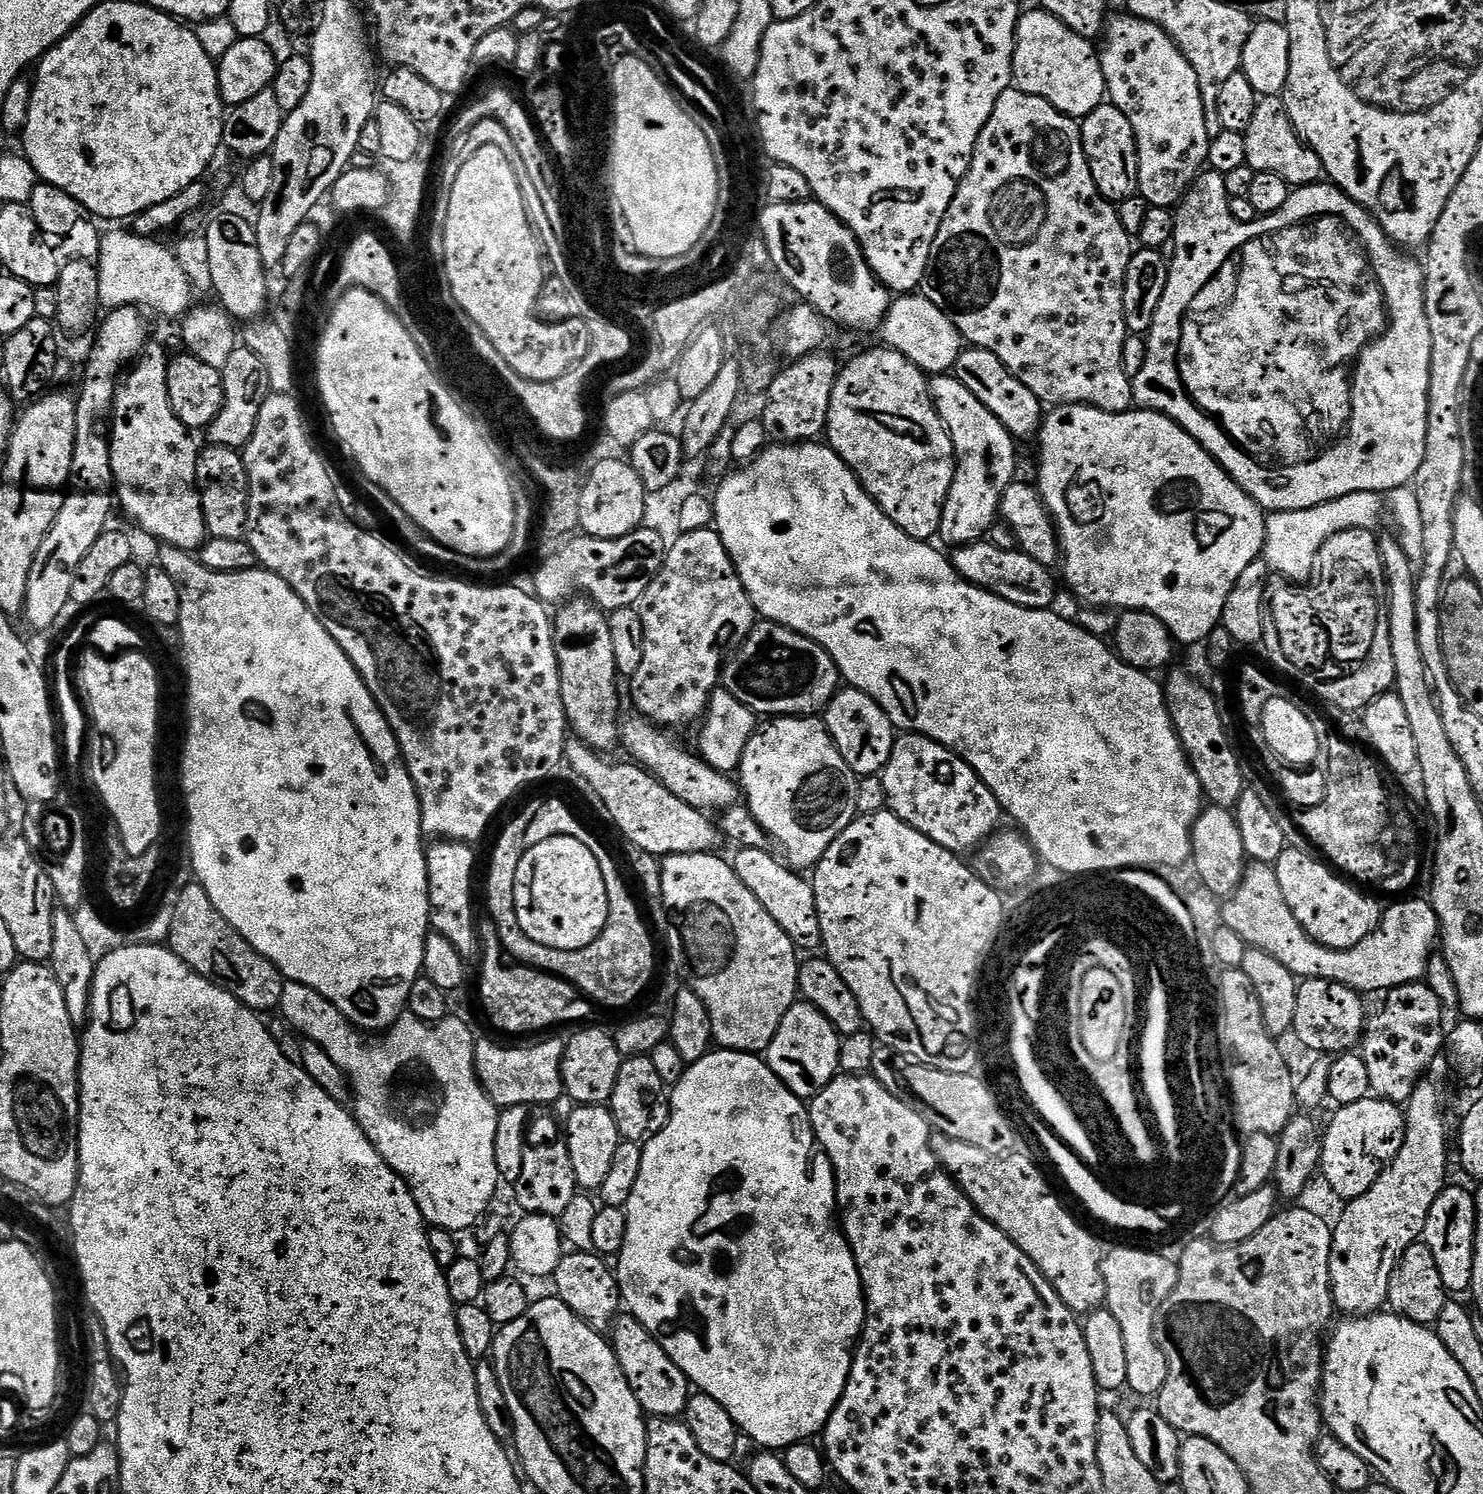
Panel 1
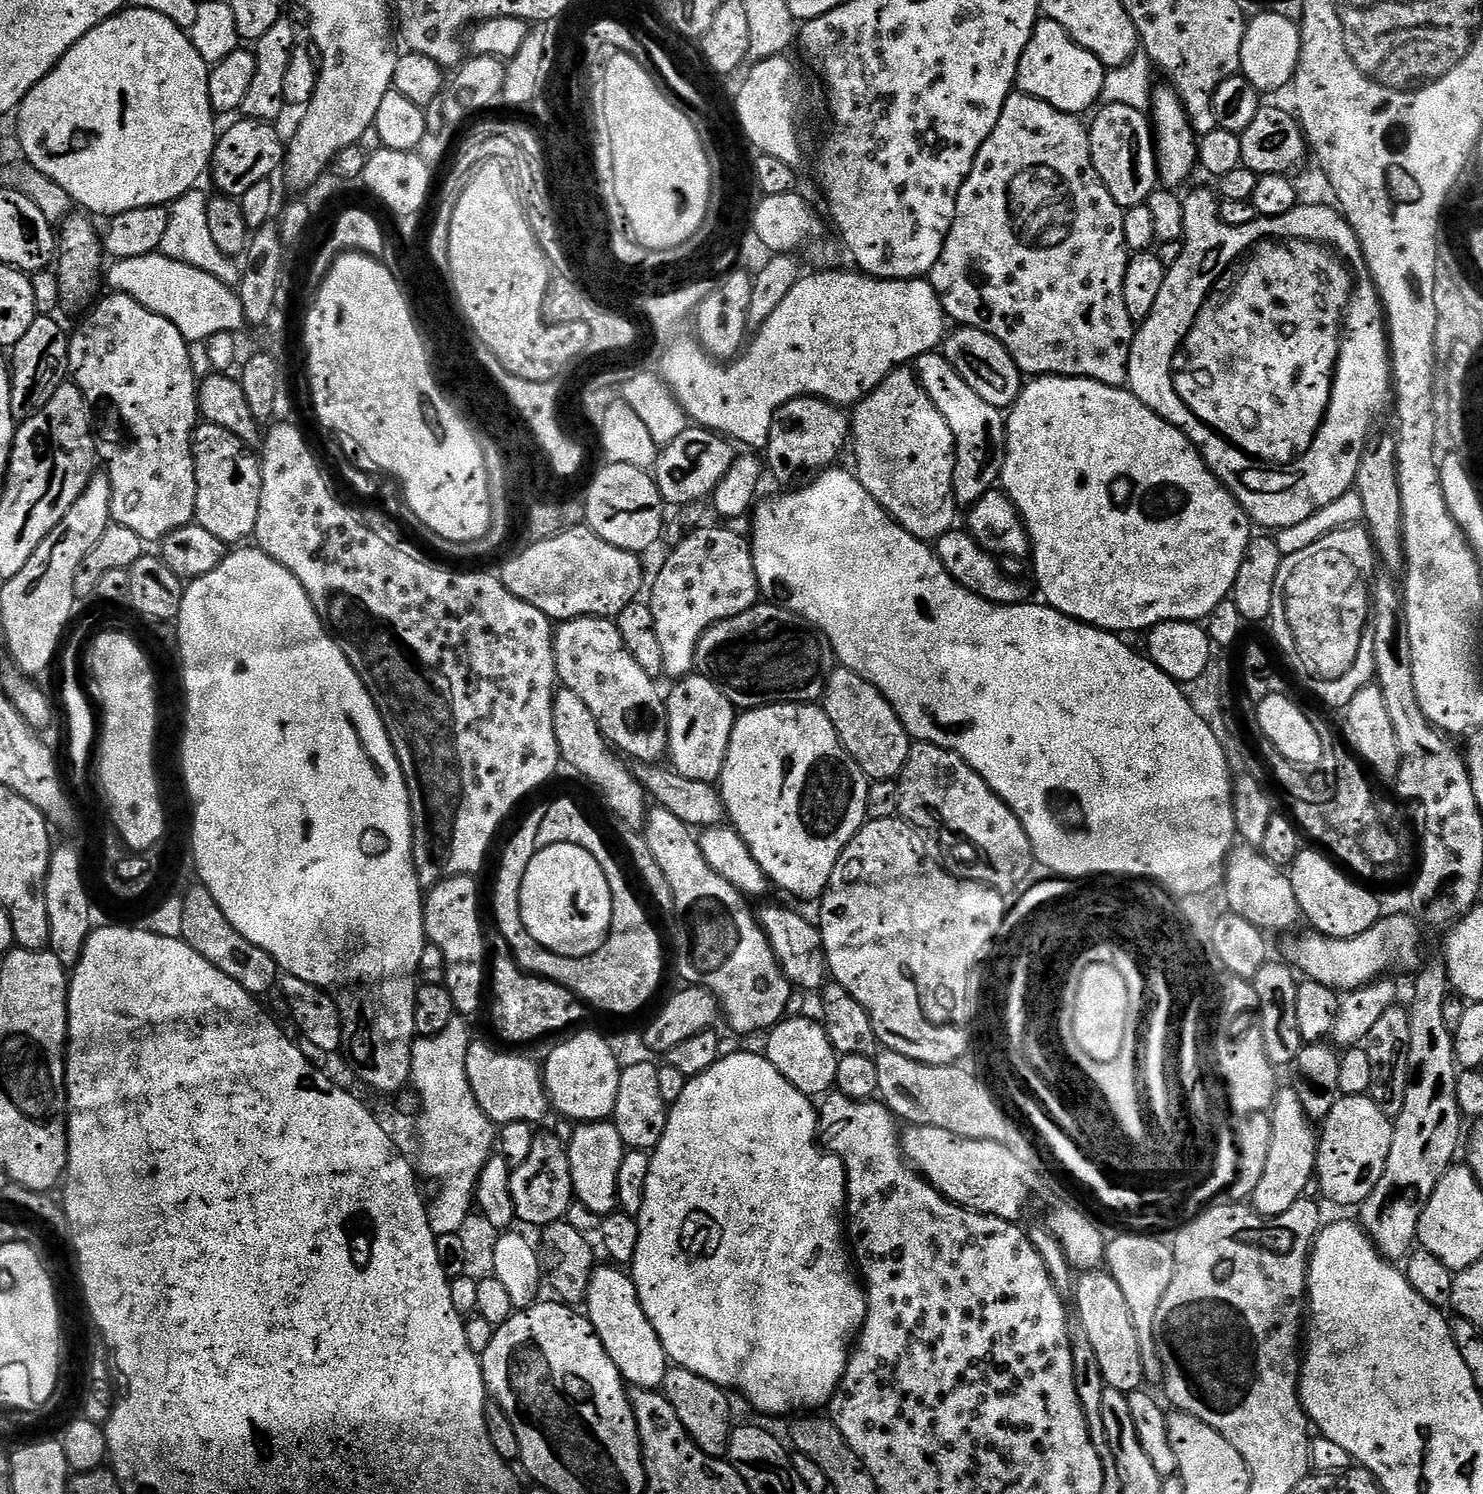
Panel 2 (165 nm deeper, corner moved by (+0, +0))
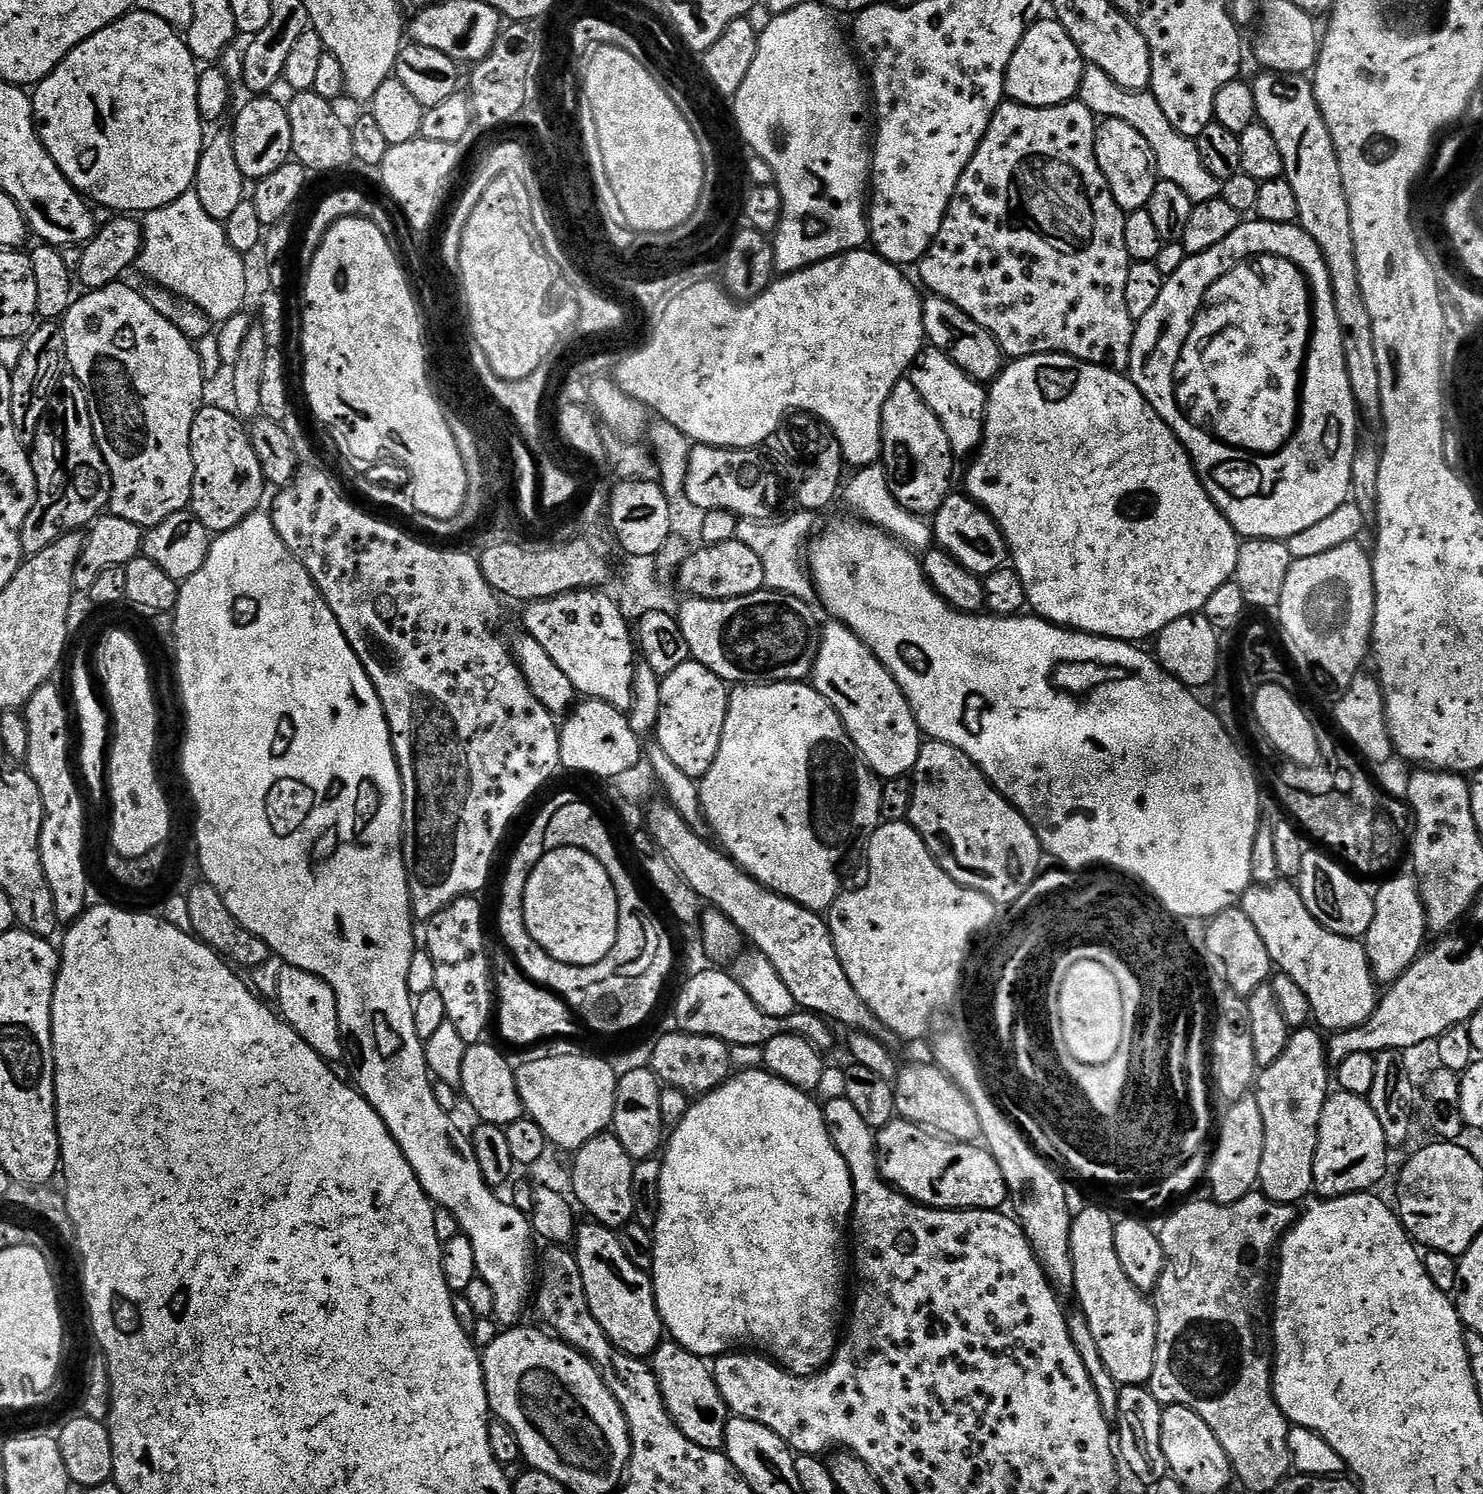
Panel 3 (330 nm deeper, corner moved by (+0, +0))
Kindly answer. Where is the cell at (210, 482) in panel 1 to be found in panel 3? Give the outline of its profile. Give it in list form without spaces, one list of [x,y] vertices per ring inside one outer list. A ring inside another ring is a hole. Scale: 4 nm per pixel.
[[[201,407],[190,430],[190,450],[194,458],[194,486],[190,511],[198,518],[198,522],[202,522],[202,526],[208,528],[209,533],[219,534],[238,527],[247,516],[261,507],[260,499],[264,496],[266,481],[245,421],[241,420],[235,411],[228,409],[227,412],[224,408],[208,407]]]

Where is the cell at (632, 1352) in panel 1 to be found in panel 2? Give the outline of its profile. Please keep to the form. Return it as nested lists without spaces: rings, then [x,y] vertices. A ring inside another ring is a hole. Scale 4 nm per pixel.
[[[620,1266],[597,1267],[590,1278],[588,1298],[586,1301],[586,1315],[588,1321],[594,1326],[606,1354],[610,1354],[610,1362],[618,1366],[620,1377],[625,1385],[632,1388],[659,1389],[663,1385],[670,1367],[670,1361],[654,1326],[650,1326],[650,1318],[646,1318],[646,1310],[642,1308],[642,1302],[638,1296],[638,1290],[634,1286],[631,1275]]]

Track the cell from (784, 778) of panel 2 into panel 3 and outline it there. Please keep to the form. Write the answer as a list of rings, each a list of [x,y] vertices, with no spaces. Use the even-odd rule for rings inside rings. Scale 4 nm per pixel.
[[[797,682],[794,684],[741,684],[731,689],[728,698],[728,713],[726,726],[722,730],[722,742],[718,746],[718,754],[710,766],[710,770],[699,781],[700,806],[704,813],[707,827],[717,836],[719,847],[727,852],[745,872],[749,872],[760,884],[764,884],[772,892],[785,896],[795,904],[801,904],[812,912],[827,913],[836,897],[842,891],[840,885],[840,867],[848,860],[855,850],[856,844],[863,845],[876,833],[882,821],[880,807],[882,806],[882,784],[875,772],[860,757],[859,750],[854,746],[846,726],[840,721],[840,716],[822,698],[822,694],[811,683]]]

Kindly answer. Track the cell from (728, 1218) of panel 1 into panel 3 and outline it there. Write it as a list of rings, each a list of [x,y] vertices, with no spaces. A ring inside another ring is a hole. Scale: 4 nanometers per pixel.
[[[758,1068],[758,1070],[748,1070],[746,1072],[737,1071],[728,1077],[724,1083],[716,1087],[712,1092],[699,1097],[695,1102],[689,1103],[686,1110],[686,1118],[682,1118],[682,1122],[677,1128],[671,1129],[670,1135],[667,1137],[666,1143],[662,1148],[662,1159],[660,1160],[660,1181],[658,1182],[658,1194],[660,1195],[660,1209],[658,1210],[658,1222],[652,1229],[652,1241],[654,1242],[654,1262],[652,1263],[652,1289],[656,1295],[656,1305],[660,1311],[660,1320],[664,1324],[667,1335],[671,1337],[675,1343],[682,1345],[686,1350],[690,1350],[696,1356],[705,1358],[719,1358],[725,1354],[731,1353],[739,1344],[748,1344],[753,1340],[756,1344],[765,1344],[766,1347],[772,1348],[770,1352],[771,1359],[775,1360],[780,1367],[787,1372],[792,1372],[795,1376],[812,1376],[815,1372],[825,1368],[835,1356],[838,1347],[838,1335],[836,1331],[841,1331],[842,1320],[840,1324],[840,1315],[845,1315],[846,1304],[844,1308],[844,1275],[850,1272],[850,1221],[852,1219],[852,1204],[856,1200],[854,1194],[854,1186],[850,1178],[850,1170],[846,1166],[846,1158],[842,1158],[842,1154],[838,1154],[838,1150],[834,1146],[834,1142],[828,1133],[826,1126],[826,1118],[824,1117],[823,1107],[818,1103],[815,1104],[811,1100],[809,1093],[803,1088],[796,1088],[793,1084],[787,1084],[785,1080],[781,1080],[779,1076],[772,1075],[771,1072]]]

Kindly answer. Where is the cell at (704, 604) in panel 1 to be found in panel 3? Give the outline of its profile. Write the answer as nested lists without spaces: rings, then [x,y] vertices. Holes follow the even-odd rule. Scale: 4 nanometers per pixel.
[[[731,540],[722,542],[713,548],[700,546],[689,551],[686,562],[680,567],[678,577],[679,591],[697,600],[729,600],[754,594],[764,588],[762,561],[759,560],[750,546]]]

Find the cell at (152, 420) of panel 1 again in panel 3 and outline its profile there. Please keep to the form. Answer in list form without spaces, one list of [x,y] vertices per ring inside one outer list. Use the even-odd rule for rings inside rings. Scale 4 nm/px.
[[[115,282],[102,289],[85,291],[82,294],[84,296],[77,295],[73,299],[72,305],[68,307],[68,313],[62,317],[64,359],[67,367],[69,369],[72,367],[71,375],[88,393],[88,409],[94,426],[94,438],[98,442],[100,453],[110,470],[112,479],[111,515],[126,518],[126,522],[134,522],[138,527],[147,530],[166,522],[166,518],[170,518],[170,514],[185,511],[192,503],[194,458],[190,450],[190,430],[194,426],[194,418],[200,413],[201,407],[205,403],[204,364],[200,361],[199,354],[196,353],[197,345],[184,336],[182,330],[178,330],[178,326],[174,326],[169,320],[162,318],[162,314],[158,314],[158,310],[154,310],[154,306],[150,306],[148,297],[143,291],[135,292],[130,285],[124,283]]]

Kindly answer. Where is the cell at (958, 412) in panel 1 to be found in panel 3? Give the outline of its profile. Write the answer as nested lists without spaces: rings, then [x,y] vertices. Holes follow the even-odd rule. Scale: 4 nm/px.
[[[933,347],[921,351],[910,369],[910,379],[914,390],[922,394],[926,406],[934,410],[942,430],[946,430],[946,438],[950,438],[953,457],[971,457],[984,441],[984,414],[988,407],[985,385],[970,378],[966,370],[962,370],[949,356]]]

